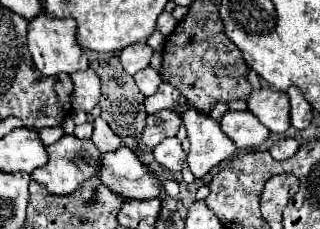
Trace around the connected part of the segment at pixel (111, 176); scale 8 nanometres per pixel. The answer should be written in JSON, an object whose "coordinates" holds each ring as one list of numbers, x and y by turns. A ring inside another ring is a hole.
{"coordinates":[[120,147,102,157,100,179,112,191,128,199,152,199,162,191,158,177,150,173,150,169,128,147]]}

